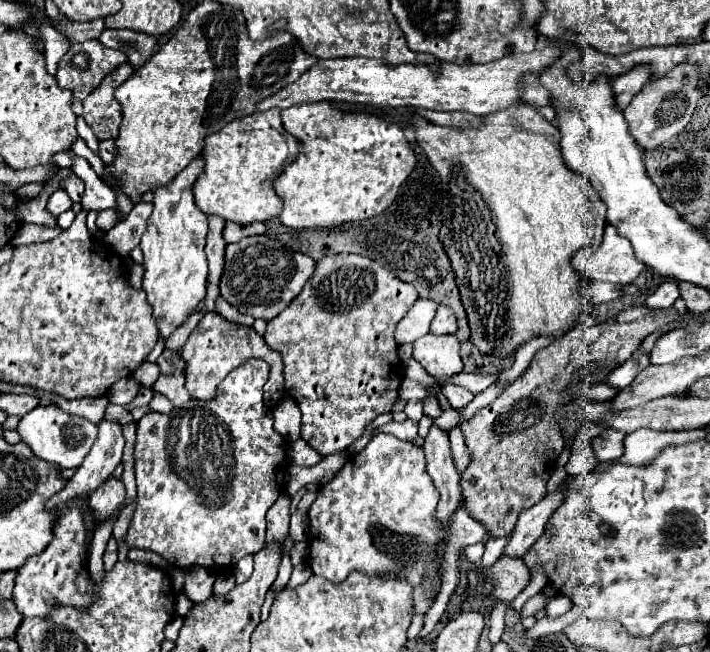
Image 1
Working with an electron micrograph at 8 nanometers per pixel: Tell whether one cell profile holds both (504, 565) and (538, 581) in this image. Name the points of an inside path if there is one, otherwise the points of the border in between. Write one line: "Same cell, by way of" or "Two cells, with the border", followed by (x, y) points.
Two cells, with the border (510, 605), (517, 598), (517, 595), (520, 595), (521, 591), (523, 591), (523, 589), (525, 589), (525, 587), (529, 584), (530, 572)

